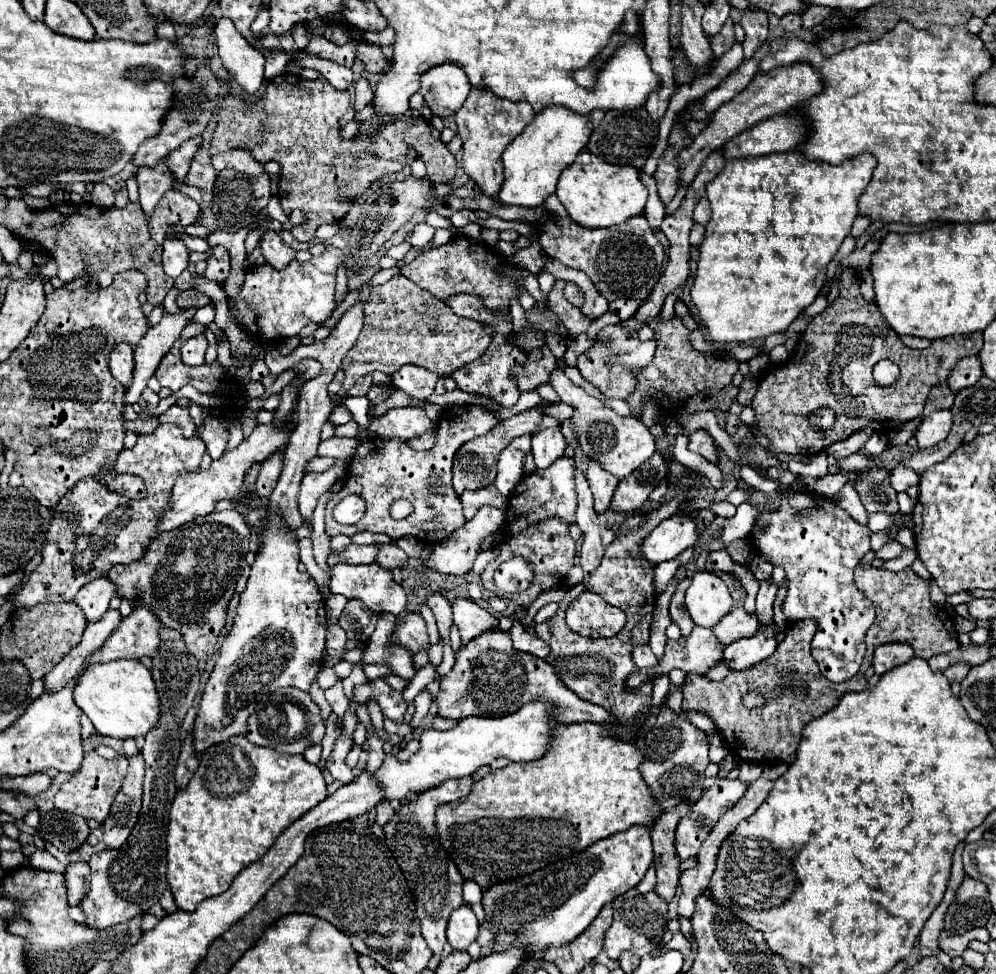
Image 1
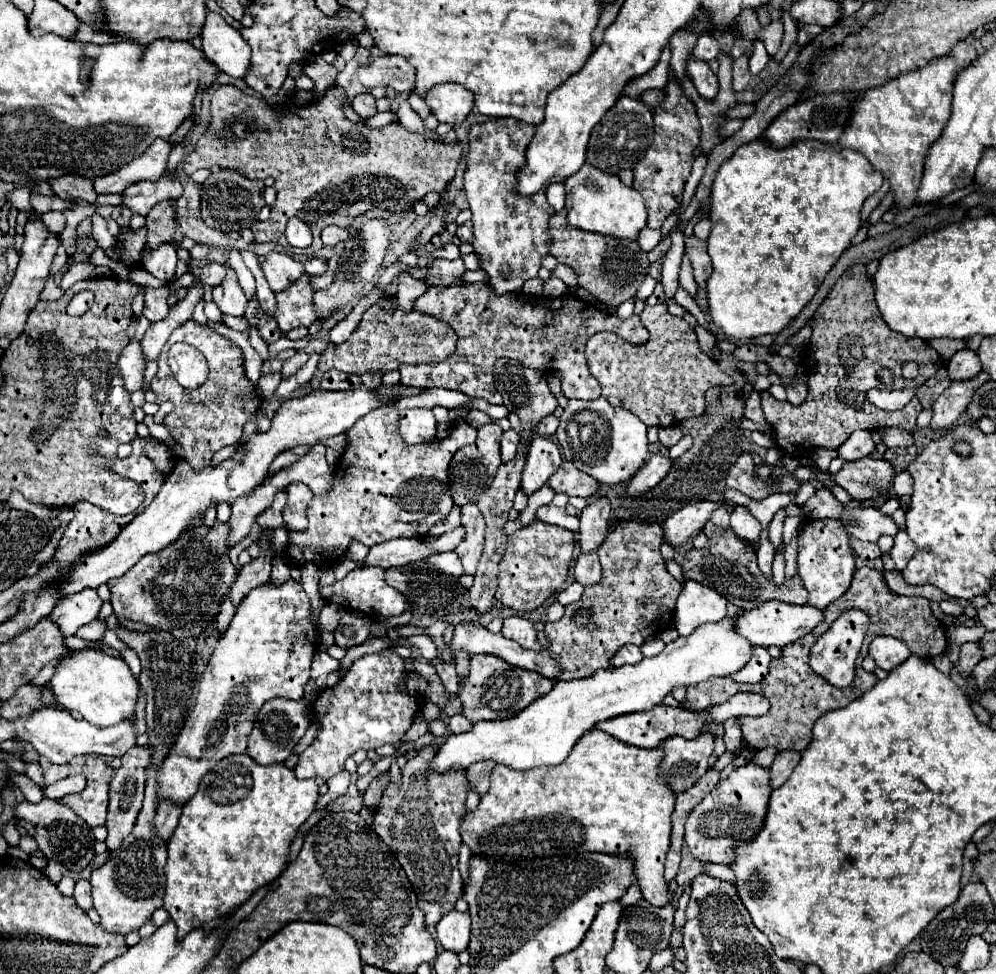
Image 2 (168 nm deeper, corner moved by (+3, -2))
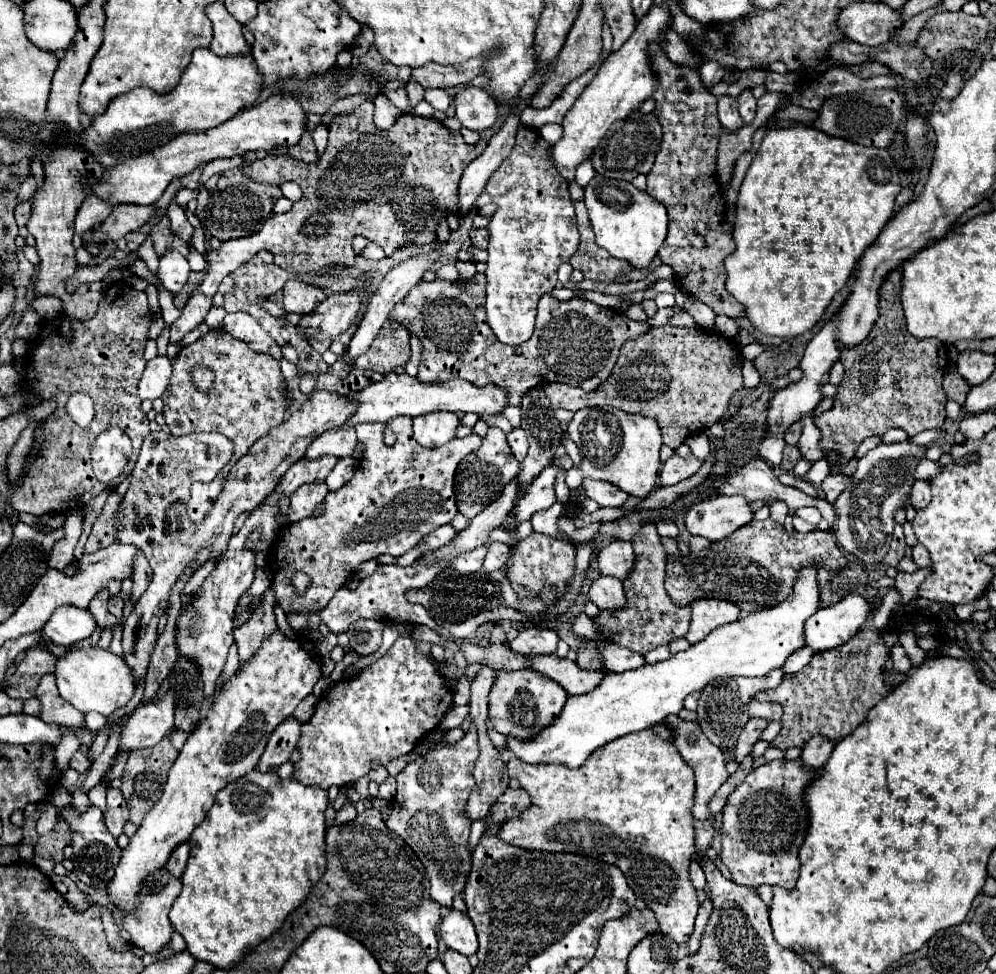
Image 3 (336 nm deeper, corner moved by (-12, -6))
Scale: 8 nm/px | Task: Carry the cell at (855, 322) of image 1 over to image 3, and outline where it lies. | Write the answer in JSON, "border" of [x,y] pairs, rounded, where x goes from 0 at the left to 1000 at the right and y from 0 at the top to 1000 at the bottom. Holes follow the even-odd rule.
{"border":[[[901,276],[889,286],[883,307],[885,323],[877,340],[864,354],[846,360],[848,389],[838,406],[838,416],[818,428],[818,438],[824,443],[822,459],[828,467],[838,463],[840,477],[850,477],[858,469],[862,455],[870,449],[887,447],[897,438],[919,449],[949,434],[951,408],[945,391],[951,375],[951,358],[943,348],[919,348],[911,340],[905,315],[905,284],[905,276]]]}

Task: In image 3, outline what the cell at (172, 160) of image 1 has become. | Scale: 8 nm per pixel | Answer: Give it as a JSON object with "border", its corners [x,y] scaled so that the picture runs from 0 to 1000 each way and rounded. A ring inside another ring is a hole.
{"border":[[[117,210],[111,221],[99,231],[99,235],[93,235],[91,247],[101,252],[107,247],[119,247],[128,239],[138,237],[152,221],[156,221],[156,213],[142,213],[142,210]]]}

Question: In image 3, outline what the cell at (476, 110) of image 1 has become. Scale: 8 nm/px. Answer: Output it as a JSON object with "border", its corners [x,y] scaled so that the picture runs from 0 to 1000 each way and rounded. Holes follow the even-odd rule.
{"border":[[[523,132],[521,147],[503,171],[489,186],[489,196],[499,210],[499,219],[491,229],[491,268],[489,268],[489,332],[497,346],[507,354],[523,354],[535,344],[539,311],[543,303],[559,293],[559,274],[571,268],[581,254],[581,237],[577,231],[575,208],[571,204],[571,188],[561,180],[553,163],[553,151],[537,132]]]}

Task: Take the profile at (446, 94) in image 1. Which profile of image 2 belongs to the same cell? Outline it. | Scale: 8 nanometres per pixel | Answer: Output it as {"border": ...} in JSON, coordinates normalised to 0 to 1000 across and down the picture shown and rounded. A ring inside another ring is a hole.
{"border":[[[444,85],[442,89],[432,91],[426,102],[432,110],[432,116],[442,126],[460,128],[476,112],[474,95],[460,85]]]}

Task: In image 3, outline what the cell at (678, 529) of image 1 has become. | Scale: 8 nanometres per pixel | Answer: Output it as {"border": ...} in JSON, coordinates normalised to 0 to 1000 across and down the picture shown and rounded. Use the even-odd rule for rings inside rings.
{"border":[[[746,508],[716,510],[694,521],[688,529],[688,541],[694,549],[704,549],[712,555],[722,555],[738,543],[756,535],[756,525]]]}

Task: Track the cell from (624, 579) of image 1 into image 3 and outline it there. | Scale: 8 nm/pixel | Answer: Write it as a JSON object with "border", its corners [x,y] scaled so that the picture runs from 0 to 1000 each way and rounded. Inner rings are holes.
{"border":[[[648,537],[636,551],[636,564],[640,570],[640,580],[636,588],[626,597],[626,605],[630,611],[630,621],[621,627],[603,627],[597,640],[603,644],[603,650],[611,652],[611,658],[587,658],[585,666],[579,672],[579,683],[591,689],[603,689],[603,672],[601,662],[605,660],[619,660],[630,664],[642,672],[652,670],[658,662],[672,662],[680,654],[688,654],[692,646],[692,631],[694,623],[680,623],[674,619],[672,611],[668,609],[666,594],[668,594],[668,574],[670,568],[664,560],[664,551],[656,537]]]}

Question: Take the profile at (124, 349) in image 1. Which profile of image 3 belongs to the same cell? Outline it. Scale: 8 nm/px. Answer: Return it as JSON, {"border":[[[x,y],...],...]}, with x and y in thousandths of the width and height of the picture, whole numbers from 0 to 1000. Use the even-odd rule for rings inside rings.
{"border":[[[158,364],[146,377],[146,383],[140,391],[140,408],[142,410],[158,410],[166,403],[172,387],[172,371],[168,367]]]}

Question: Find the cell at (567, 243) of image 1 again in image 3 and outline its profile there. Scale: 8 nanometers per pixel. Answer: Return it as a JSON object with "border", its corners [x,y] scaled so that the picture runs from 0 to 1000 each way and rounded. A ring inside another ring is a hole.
{"border":[[[573,186],[571,198],[573,198],[575,213],[577,213],[579,233],[583,239],[583,252],[581,252],[581,258],[573,264],[573,272],[581,276],[587,282],[587,286],[605,289],[605,291],[613,291],[621,278],[634,278],[634,272],[630,268],[613,264],[609,258],[601,256],[599,249],[595,247],[595,235],[593,235],[589,215],[585,208],[585,192]]]}

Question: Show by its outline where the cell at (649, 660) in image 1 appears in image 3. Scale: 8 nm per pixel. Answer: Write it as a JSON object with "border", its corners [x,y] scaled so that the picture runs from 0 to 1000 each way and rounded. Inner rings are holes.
{"border":[[[615,660],[603,662],[601,670],[605,675],[605,683],[615,691],[626,691],[626,689],[632,689],[632,687],[644,685],[648,681],[646,672],[630,668],[628,664],[621,664],[621,662],[615,662]]]}

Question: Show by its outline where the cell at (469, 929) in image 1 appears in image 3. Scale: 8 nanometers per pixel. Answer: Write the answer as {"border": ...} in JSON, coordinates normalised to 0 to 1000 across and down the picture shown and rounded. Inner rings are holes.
{"border":[[[453,933],[441,950],[441,964],[447,972],[463,978],[463,980],[475,980],[479,978],[479,960],[473,944],[469,937]]]}

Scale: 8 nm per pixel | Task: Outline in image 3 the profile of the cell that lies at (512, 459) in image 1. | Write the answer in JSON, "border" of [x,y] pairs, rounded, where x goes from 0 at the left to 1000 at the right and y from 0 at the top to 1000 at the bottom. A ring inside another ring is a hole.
{"border":[[[515,440],[513,445],[509,445],[509,453],[511,453],[511,459],[513,459],[517,471],[519,473],[525,473],[527,467],[529,467],[529,461],[531,461],[527,443],[525,440]]]}

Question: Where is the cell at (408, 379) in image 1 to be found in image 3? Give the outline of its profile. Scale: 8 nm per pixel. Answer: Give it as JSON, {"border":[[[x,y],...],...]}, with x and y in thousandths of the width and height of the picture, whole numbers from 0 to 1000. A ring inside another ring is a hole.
{"border":[[[483,280],[461,291],[445,286],[433,291],[423,289],[393,317],[391,330],[405,332],[425,354],[419,383],[421,391],[437,393],[469,389],[483,397],[495,393],[511,403],[513,416],[521,416],[527,401],[547,393],[569,393],[573,397],[583,397],[585,401],[595,401],[609,389],[609,385],[613,385],[623,354],[652,338],[650,332],[636,330],[617,317],[597,313],[595,309],[583,305],[561,309],[553,301],[547,301],[541,309],[535,346],[513,356],[495,346],[487,325],[485,303],[487,282]]]}

